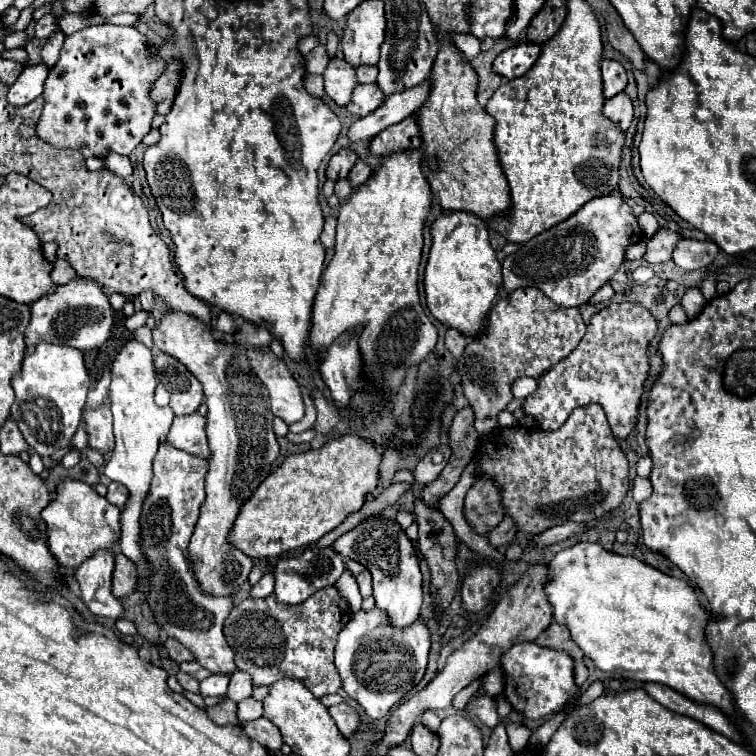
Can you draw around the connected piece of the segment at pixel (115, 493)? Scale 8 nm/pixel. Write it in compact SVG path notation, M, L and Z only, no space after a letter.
M117 482L109 484L109 492L107 492L107 500L119 508L123 508L123 500L127 500L127 488L123 488Z

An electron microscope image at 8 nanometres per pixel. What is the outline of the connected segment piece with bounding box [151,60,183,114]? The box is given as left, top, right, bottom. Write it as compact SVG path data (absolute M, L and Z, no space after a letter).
M173 60L173 64L167 66L167 72L163 72L163 76L155 82L151 98L157 102L157 114L167 114L171 110L181 82L181 72L183 64L179 60Z

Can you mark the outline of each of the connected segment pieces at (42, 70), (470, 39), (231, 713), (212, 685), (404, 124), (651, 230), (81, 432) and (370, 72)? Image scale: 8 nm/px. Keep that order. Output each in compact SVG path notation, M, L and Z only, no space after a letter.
M39 62L39 64L27 64L23 68L23 72L19 74L19 78L15 80L15 84L9 88L9 104L11 106L25 106L29 102L33 102L35 98L41 96L43 92L43 84L47 80L49 68L47 64Z
M451 32L449 34L449 38L451 38L451 42L457 46L457 50L461 50L463 52L463 56L465 58L473 58L473 56L477 56L479 52L481 52L481 42L479 40L475 40L475 36L471 36L471 34L459 34L459 32Z
M235 702L233 704L219 704L215 708L207 708L205 710L209 714L209 718L219 724L219 726L225 726L225 724L239 724L237 722L237 706Z
M209 676L201 682L199 686L199 694L205 696L223 696L227 694L227 686L229 686L229 676Z
M411 114L399 124L393 124L385 130L381 130L373 142L371 142L371 152L373 154L389 154L389 152L399 152L407 148L419 148L421 146L421 132L417 126L417 116Z
M643 212L643 214L639 214L639 226L641 226L641 230L643 230L643 234L645 234L645 238L651 238L655 232L657 232L657 228L659 228L659 224L657 224L657 218L653 216L653 214L649 214L649 212Z
M83 420L81 421L77 432L74 434L72 440L71 440L71 445L78 450L84 450L87 447L87 432L85 430L85 423Z
M357 66L355 72L357 72L357 82L359 82L359 84L373 84L373 82L377 80L377 68Z

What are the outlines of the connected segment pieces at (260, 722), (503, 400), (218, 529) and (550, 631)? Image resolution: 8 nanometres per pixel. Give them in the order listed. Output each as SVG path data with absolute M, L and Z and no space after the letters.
M265 718L245 722L243 728L251 738L255 738L267 750L279 750L281 744L283 744L281 742L281 732L271 722L267 722Z
M517 288L503 296L489 312L487 330L479 338L471 338L463 356L459 358L459 374L463 380L463 392L475 412L475 430L483 436L487 432L493 432L497 424L497 414L505 410L505 406L511 402L511 384L519 376L541 376L547 372L553 364L569 356L579 340L585 334L585 324L581 320L581 314L577 308L565 308L555 302L551 302L543 292L537 288Z
M167 310L161 318L161 322L153 328L153 344L171 358L179 360L187 370L191 370L197 380L201 380L205 390L205 402L209 406L207 414L207 438L211 448L209 458L209 472L207 472L207 498L201 508L201 516L197 522L197 528L191 536L187 558L191 560L193 574L205 594L211 596L231 596L239 590L241 584L247 582L247 576L253 568L253 560L249 556L243 556L239 550L235 550L231 544L227 544L227 534L231 530L231 524L235 522L235 516L239 514L241 504L255 492L255 488L267 478L273 460L279 456L279 444L273 434L273 412L269 404L269 394L263 382L257 378L257 374L249 366L247 352L241 346L231 346L221 342L221 338L213 336L213 328L197 320L195 316L189 316L185 312Z
M555 620L549 624L549 628L545 632L539 634L535 644L549 646L549 648L559 648L559 650L569 650L569 652L575 650L575 642L571 640L571 634L569 634L567 626L557 624Z

